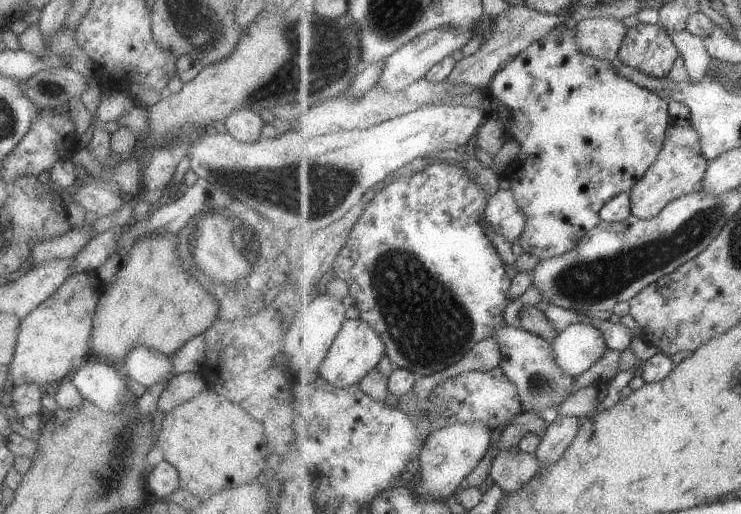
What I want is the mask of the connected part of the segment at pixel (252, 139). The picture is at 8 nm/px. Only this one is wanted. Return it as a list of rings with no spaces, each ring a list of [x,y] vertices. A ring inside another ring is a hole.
[[[240,109],[234,111],[224,121],[227,132],[236,140],[245,143],[255,143],[262,138],[262,129],[267,116],[263,113],[255,113],[251,110]]]

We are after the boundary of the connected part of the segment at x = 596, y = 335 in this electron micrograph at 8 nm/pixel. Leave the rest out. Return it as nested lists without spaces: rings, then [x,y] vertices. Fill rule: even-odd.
[[[592,323],[570,325],[553,345],[559,365],[575,377],[598,364],[610,349],[604,331]]]

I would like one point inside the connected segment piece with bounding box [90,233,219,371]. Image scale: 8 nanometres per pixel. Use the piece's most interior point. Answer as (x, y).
(152, 301)

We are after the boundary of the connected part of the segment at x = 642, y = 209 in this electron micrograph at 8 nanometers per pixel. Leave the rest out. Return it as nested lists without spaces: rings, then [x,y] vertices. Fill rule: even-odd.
[[[672,122],[663,152],[643,180],[631,190],[633,214],[646,220],[656,218],[670,202],[698,190],[707,177],[710,165],[695,127],[682,127]]]

